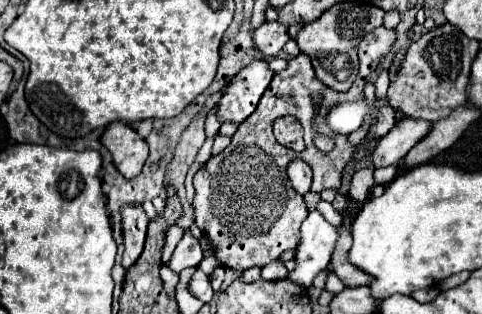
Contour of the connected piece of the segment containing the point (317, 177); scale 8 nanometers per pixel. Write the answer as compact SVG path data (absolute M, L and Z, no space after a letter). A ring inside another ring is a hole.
M378 27L362 37L359 44L362 67L356 81L346 93L338 93L326 87L322 81L318 81L308 55L302 53L298 57L292 57L288 61L288 69L274 75L254 115L250 115L246 123L240 123L238 131L232 135L230 145L220 155L210 157L210 161L194 175L196 225L202 229L202 233L214 239L214 257L222 265L238 269L238 271L244 271L250 267L264 267L268 263L278 261L284 251L296 249L298 239L300 239L300 225L308 215L308 207L304 203L304 197L298 195L288 181L288 175L286 175L288 161L294 157L304 159L314 171L314 191L322 191L326 187L332 187L332 189L340 187L342 169L346 167L346 163L352 159L352 153L354 153L354 147L348 145L346 137L340 139L332 135L324 117L320 115L320 111L316 111L312 97L320 95L324 99L322 107L326 111L336 101L340 103L340 101L360 99L364 83L370 79L370 73L380 65L382 57L390 51L394 39L396 39L396 33L386 27ZM282 115L294 115L302 123L304 141L306 141L304 151L300 153L290 151L288 147L280 145L274 139L274 119ZM316 133L334 139L336 147L330 153L322 153L314 145L314 139L312 139L316 137Z

